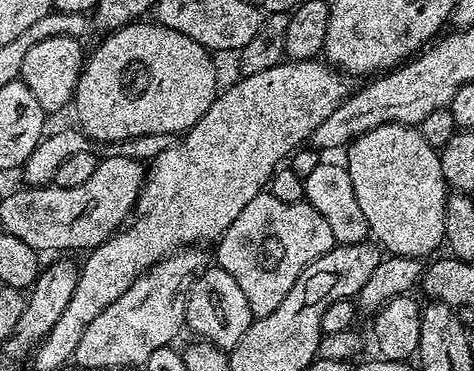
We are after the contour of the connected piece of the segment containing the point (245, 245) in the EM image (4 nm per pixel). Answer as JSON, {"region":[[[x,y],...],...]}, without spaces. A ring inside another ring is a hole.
{"region":[[[263,192],[246,205],[244,212],[240,212],[240,216],[236,216],[236,220],[228,224],[222,237],[217,239],[216,262],[224,272],[228,272],[228,276],[232,276],[232,280],[236,280],[236,284],[240,284],[244,297],[248,299],[251,315],[254,318],[263,318],[280,308],[280,300],[288,296],[288,288],[296,284],[296,276],[300,276],[300,272],[304,272],[304,268],[312,264],[312,260],[324,256],[335,245],[332,231],[328,228],[328,220],[324,220],[324,216],[320,216],[320,212],[316,212],[316,208],[312,208],[309,202],[285,202]]]}

